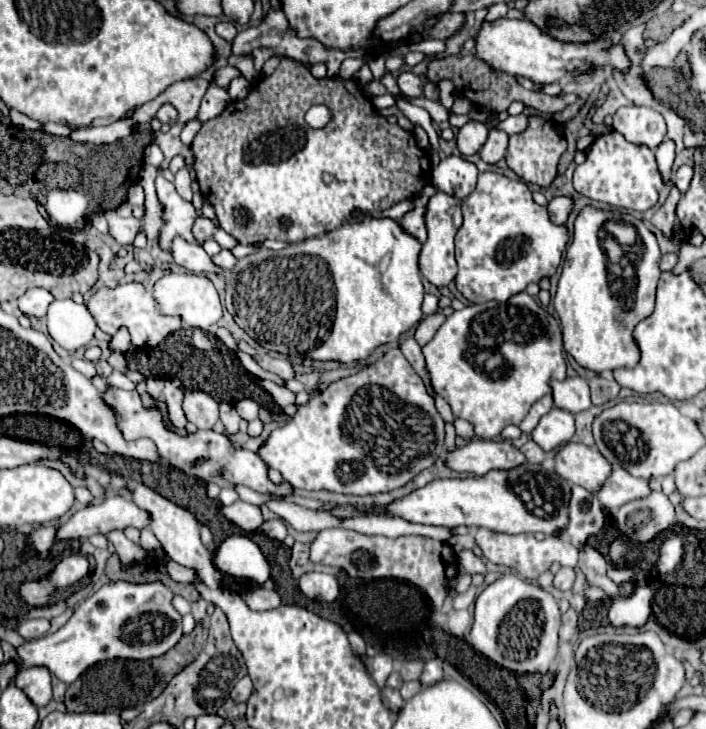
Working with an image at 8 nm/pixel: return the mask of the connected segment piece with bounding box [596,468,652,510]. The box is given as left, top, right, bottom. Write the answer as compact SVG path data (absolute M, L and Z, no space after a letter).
M616 468L612 476L608 478L608 484L596 494L602 502L602 506L608 508L620 508L622 504L638 498L646 498L652 492L648 480L636 478L630 472L624 472L624 468Z

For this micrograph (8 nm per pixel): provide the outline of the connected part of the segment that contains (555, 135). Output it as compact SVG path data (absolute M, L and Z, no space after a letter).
M528 116L528 126L524 132L510 136L506 164L512 172L516 172L524 182L536 184L540 188L548 188L558 176L558 160L566 152L566 138L560 134L558 126L550 124L542 116Z

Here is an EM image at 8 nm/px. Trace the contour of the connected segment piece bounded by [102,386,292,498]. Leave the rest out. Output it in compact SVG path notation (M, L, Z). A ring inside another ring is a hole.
M106 386L106 392L102 392L102 402L108 408L112 408L112 412L116 416L116 426L126 440L138 440L138 438L152 440L156 444L158 456L166 464L180 468L186 474L194 474L202 480L208 480L212 476L222 476L232 484L244 484L260 494L274 494L278 498L286 498L292 494L292 486L288 482L274 484L268 480L266 464L260 460L260 456L256 452L234 446L230 436L214 432L214 430L196 430L194 434L174 432L168 426L162 410L156 404L152 404L150 408L142 406L142 398L136 390L122 390L122 388Z

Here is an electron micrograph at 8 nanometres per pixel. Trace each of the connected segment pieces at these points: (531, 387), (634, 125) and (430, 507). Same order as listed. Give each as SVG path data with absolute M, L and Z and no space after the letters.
M526 292L512 296L506 304L484 302L454 312L450 318L446 318L436 336L426 346L422 346L434 394L442 396L450 404L456 418L472 422L476 436L484 440L500 436L502 428L508 424L520 424L530 406L542 396L550 394L550 378L566 378L566 360L562 356L562 350L562 332L558 320L546 314Z
M624 106L614 114L612 130L620 132L628 142L656 150L666 138L664 116L646 106Z
M524 462L512 470L496 470L480 478L434 480L424 488L414 490L406 498L392 502L386 512L390 516L418 524L434 524L446 528L482 526L504 534L542 532L546 536L554 536L556 532L566 530L568 504L570 486L564 478L560 478L556 472L548 472L540 464Z

